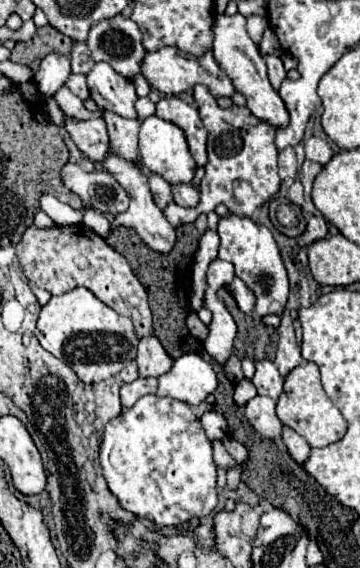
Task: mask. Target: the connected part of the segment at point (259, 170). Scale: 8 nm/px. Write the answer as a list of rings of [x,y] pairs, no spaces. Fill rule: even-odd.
[[[195,85],[193,97],[199,107],[201,121],[209,133],[209,139],[207,139],[209,163],[205,167],[205,177],[199,185],[201,201],[197,209],[185,209],[175,203],[169,203],[163,209],[163,213],[173,227],[193,223],[197,215],[213,211],[219,203],[227,205],[227,209],[233,215],[251,217],[251,213],[259,205],[267,203],[279,191],[279,185],[281,185],[281,179],[277,173],[277,147],[273,143],[275,127],[269,125],[267,121],[257,119],[247,107],[233,105],[229,109],[221,109],[217,105],[217,99],[211,95],[211,91],[205,85]]]

